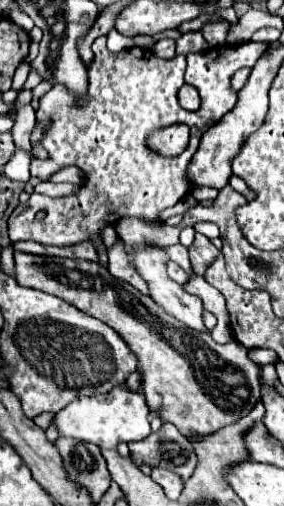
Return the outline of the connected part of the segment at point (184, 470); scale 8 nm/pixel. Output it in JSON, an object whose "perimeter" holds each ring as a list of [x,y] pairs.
{"perimeter":[[[164,423],[160,431],[148,435],[148,439],[130,443],[130,457],[136,465],[150,465],[150,467],[162,467],[176,475],[180,475],[184,481],[188,481],[194,473],[194,449],[184,435],[172,425]]]}

